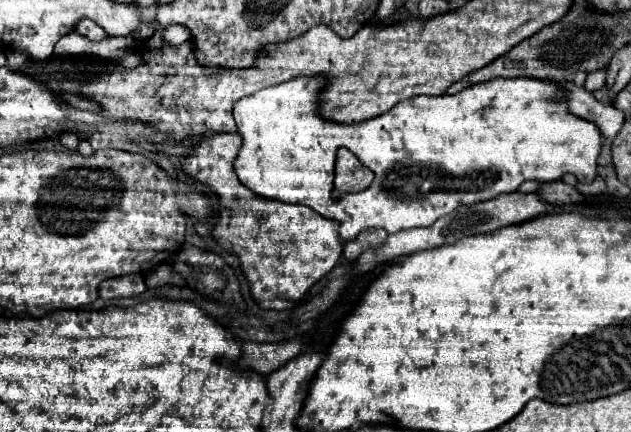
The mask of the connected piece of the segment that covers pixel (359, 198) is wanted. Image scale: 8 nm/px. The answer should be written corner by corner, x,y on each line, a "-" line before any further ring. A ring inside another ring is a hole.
297,76
285,84
277,84
273,88
255,92
253,96
241,98
235,104
235,122
239,134
243,136
243,146
235,160
235,172
239,180
257,196
303,204
325,218
339,220
339,234
343,240
353,240
361,230
371,226
385,228
389,234
419,226
431,226
441,216
453,212
459,204
471,206
473,202
485,202
485,198
513,192
525,180
553,182
561,180
561,176
571,172
577,176
579,182
589,184
597,176
597,160
603,150
603,134
597,124
569,112
569,98
559,82
539,78
493,78
489,82
471,84
453,96
413,96
399,102
381,116
349,126
325,120
317,114
325,84
329,84
327,76
-
339,146
349,148
359,158
359,162
375,174
375,180
365,192
349,192
333,200
331,194
335,190
334,166
-
397,164
405,168
435,168
441,172
443,180
467,178
469,188
435,188
429,194
417,194
415,198
397,196
397,192
389,186
389,182
393,182
393,168

